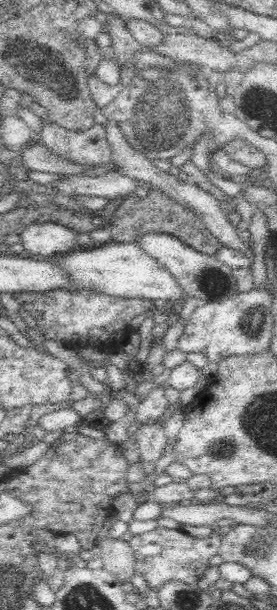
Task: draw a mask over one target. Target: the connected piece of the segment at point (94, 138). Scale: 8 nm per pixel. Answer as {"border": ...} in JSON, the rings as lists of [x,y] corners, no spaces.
{"border":[[[45,123],[38,144],[47,147],[66,160],[80,164],[104,164],[111,160],[111,147],[106,129],[97,123],[84,134],[67,132],[64,127]]]}

